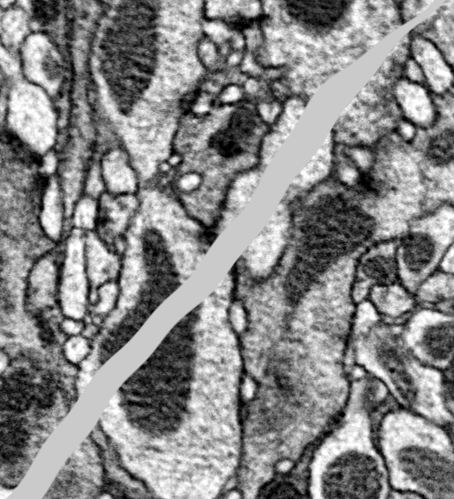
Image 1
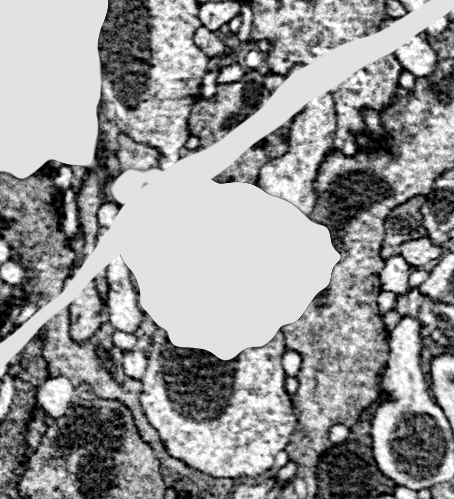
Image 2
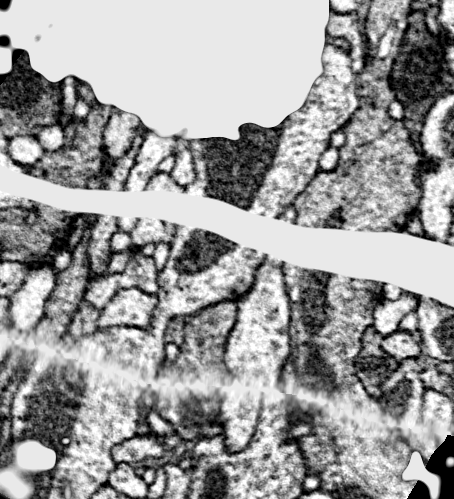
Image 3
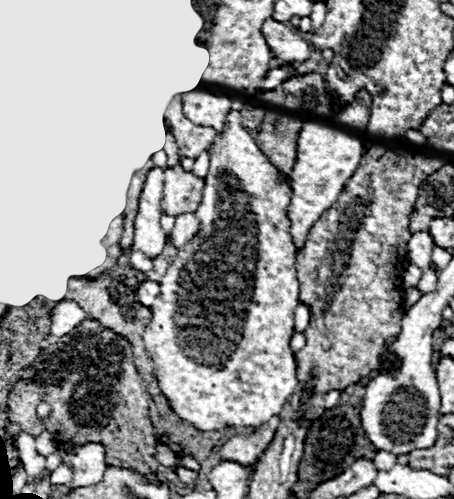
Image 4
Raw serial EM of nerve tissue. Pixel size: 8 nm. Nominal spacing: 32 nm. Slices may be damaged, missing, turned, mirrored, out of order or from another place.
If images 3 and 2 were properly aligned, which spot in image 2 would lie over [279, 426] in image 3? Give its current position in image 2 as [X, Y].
[358, 126]

